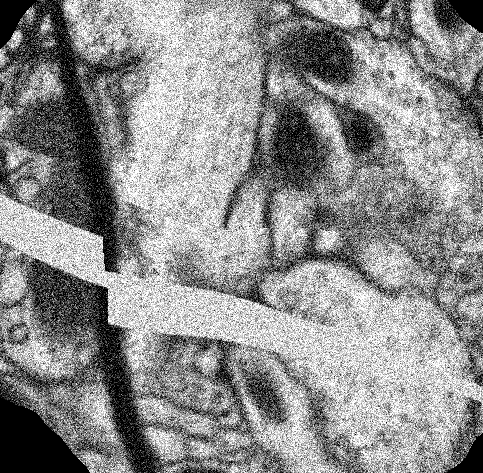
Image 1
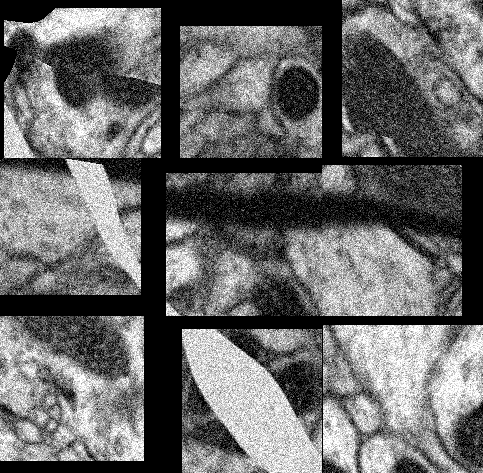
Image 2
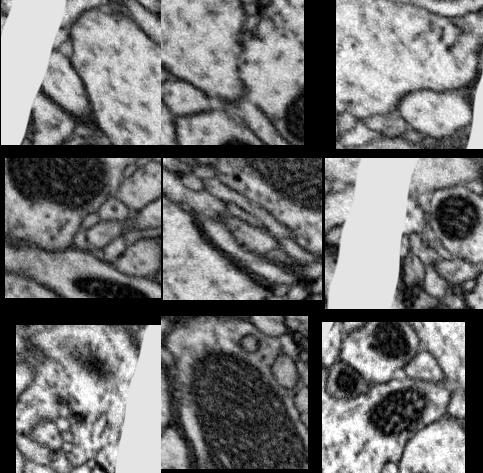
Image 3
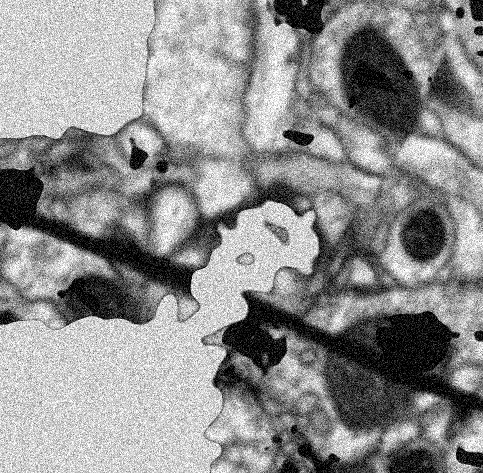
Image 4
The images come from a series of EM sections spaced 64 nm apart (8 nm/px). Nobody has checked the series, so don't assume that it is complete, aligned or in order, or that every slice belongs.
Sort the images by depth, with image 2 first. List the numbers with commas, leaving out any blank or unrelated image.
2, 3, 1, 4

